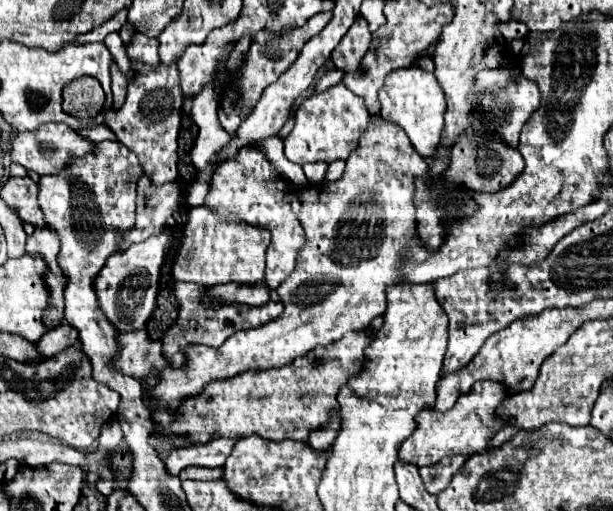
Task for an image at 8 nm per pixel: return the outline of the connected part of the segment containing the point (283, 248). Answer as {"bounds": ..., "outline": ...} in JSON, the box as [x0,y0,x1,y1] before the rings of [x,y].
{"bounds":[203,148,305,292],"outline":[[[243,148],[235,158],[223,162],[215,170],[211,178],[211,190],[203,202],[203,208],[215,214],[221,216],[239,214],[247,224],[263,228],[271,234],[271,244],[267,248],[267,272],[265,272],[265,284],[269,292],[277,290],[279,284],[295,270],[299,250],[305,244],[305,230],[291,212],[291,200],[293,200],[291,184],[287,184],[287,180],[281,178],[273,166],[267,164],[267,158],[263,158],[263,154],[257,152],[255,148]]]}

